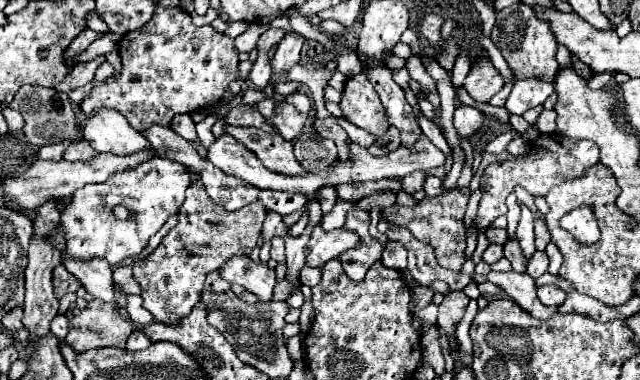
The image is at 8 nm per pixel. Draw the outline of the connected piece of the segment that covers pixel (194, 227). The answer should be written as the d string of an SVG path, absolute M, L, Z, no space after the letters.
M202 183L190 185L186 191L186 201L178 211L178 225L168 231L150 257L132 265L134 277L142 287L144 309L148 309L160 323L178 325L180 319L190 315L190 309L198 303L206 275L220 269L232 255L250 253L256 247L264 217L266 209L262 203L252 203L230 213L206 195Z

